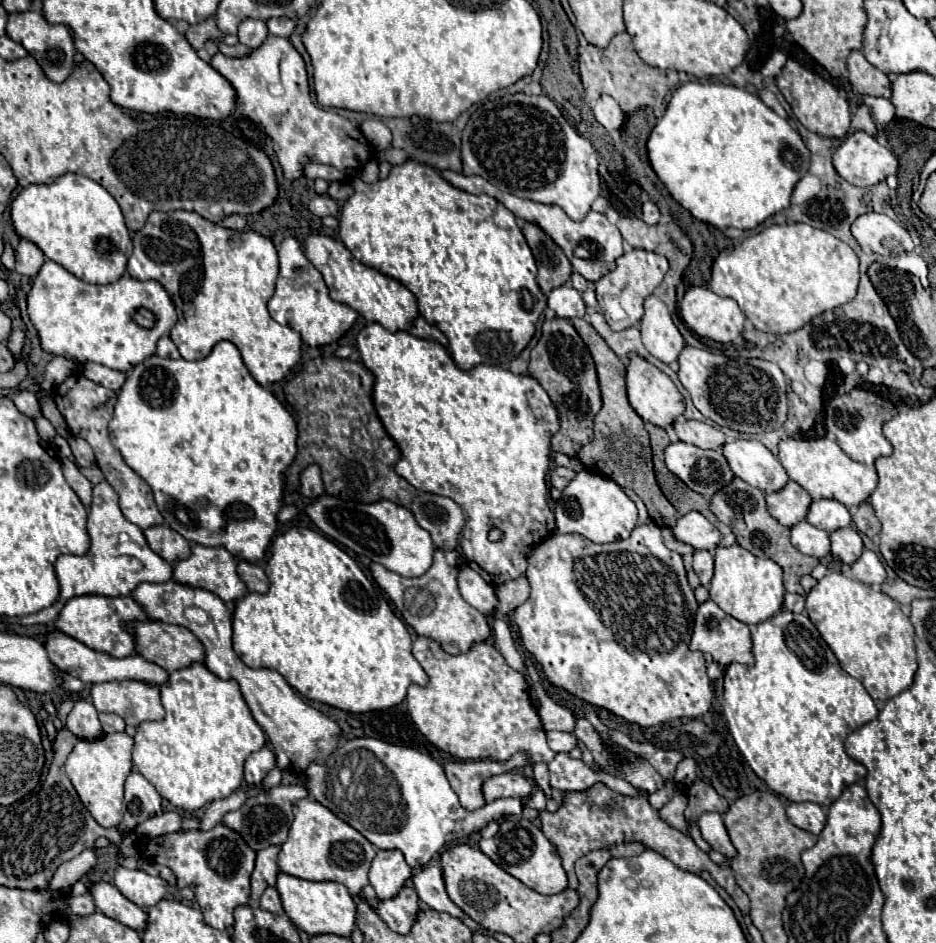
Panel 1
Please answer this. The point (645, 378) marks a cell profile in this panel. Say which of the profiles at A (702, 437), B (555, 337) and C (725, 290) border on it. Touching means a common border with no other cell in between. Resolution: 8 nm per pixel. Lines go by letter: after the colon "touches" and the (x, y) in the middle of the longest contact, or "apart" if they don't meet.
A: touches (675, 420)
B: apart
C: apart

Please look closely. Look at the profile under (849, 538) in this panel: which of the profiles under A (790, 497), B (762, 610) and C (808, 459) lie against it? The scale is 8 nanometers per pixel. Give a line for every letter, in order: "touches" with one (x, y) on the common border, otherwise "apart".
A: apart
B: apart
C: apart

